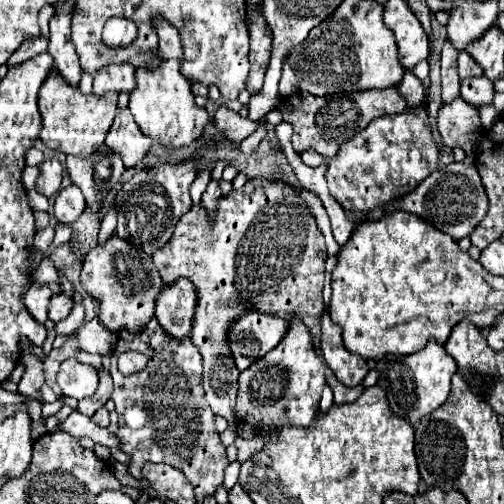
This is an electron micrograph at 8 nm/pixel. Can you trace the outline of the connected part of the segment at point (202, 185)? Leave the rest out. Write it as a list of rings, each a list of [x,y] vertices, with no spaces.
[[[212,167],[200,171],[200,177],[196,177],[196,183],[192,183],[192,187],[190,187],[190,195],[192,195],[194,205],[200,203],[200,197],[206,191],[206,185],[210,183],[210,171],[212,171]]]

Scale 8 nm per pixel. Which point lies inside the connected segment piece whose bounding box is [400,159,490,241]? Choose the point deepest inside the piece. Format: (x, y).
(453, 199)

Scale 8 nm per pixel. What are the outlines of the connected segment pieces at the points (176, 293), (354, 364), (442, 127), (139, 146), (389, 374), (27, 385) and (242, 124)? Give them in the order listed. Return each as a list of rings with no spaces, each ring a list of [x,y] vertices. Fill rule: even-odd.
[[[176,279],[172,287],[164,285],[156,299],[156,319],[168,335],[182,339],[190,335],[196,311],[196,291],[188,279]]]
[[[328,311],[322,313],[320,319],[322,325],[322,355],[328,363],[328,367],[334,371],[340,383],[346,387],[356,387],[368,373],[368,365],[360,355],[352,355],[342,345],[342,331],[336,323],[332,323]]]
[[[456,97],[450,103],[442,103],[438,111],[438,131],[446,147],[460,145],[466,155],[474,155],[478,139],[482,137],[482,123],[476,107]]]
[[[128,107],[116,111],[116,119],[106,135],[104,141],[112,151],[122,155],[122,161],[126,167],[134,167],[152,147],[152,137],[144,135],[140,127],[136,127],[136,121],[132,119],[132,113]]]
[[[430,339],[426,347],[412,355],[384,355],[384,359],[376,361],[376,371],[380,373],[378,385],[384,389],[386,399],[390,403],[390,409],[406,417],[412,425],[416,425],[424,415],[432,413],[436,407],[440,407],[448,393],[450,393],[450,379],[458,371],[456,361],[448,355],[444,345]]]
[[[22,355],[20,363],[24,365],[24,375],[18,383],[18,391],[22,395],[34,395],[38,403],[44,403],[42,399],[42,385],[44,385],[44,369],[42,369],[42,359],[36,355]]]
[[[226,105],[218,107],[218,111],[214,115],[214,121],[216,121],[216,127],[222,129],[224,137],[228,137],[232,141],[242,141],[242,139],[246,139],[248,135],[252,135],[260,127],[258,121],[242,119],[234,111],[230,111]]]

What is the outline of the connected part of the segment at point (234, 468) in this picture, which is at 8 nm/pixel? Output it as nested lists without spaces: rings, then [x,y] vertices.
[[[232,461],[226,467],[226,479],[224,479],[226,489],[232,489],[232,485],[238,481],[238,471],[240,471],[240,461]]]

